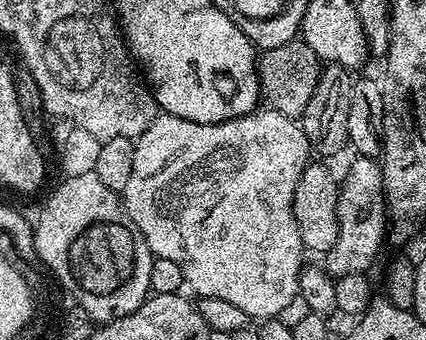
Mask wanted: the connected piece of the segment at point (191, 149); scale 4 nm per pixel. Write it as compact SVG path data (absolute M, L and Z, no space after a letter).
M257 108L250 114L243 114L241 118L226 120L218 124L198 124L194 120L182 120L173 114L161 113L157 116L150 128L142 132L140 137L135 139L134 168L130 171L130 180L126 180L126 188L122 191L124 211L134 220L138 232L146 240L150 252L162 260L174 260L184 273L184 281L189 287L197 290L200 298L218 296L218 300L226 300L242 308L242 312L248 314L252 320L267 320L283 315L283 310L293 301L297 301L300 289L298 280L300 271L306 265L306 251L302 244L302 236L298 232L298 224L294 220L294 188L298 184L298 176L310 165L310 147L304 130L300 127L299 121L294 118L282 116L282 112L271 108Z

